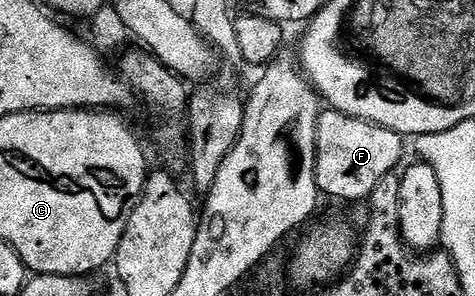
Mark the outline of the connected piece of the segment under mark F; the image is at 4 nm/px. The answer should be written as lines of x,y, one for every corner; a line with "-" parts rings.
331,108
320,111
318,132
316,133
316,186
321,195
341,198
344,202
360,202
371,199
374,188
387,174
397,169
396,165
404,158
405,135
394,132
390,128
382,128
373,122
367,122
354,116
346,116

